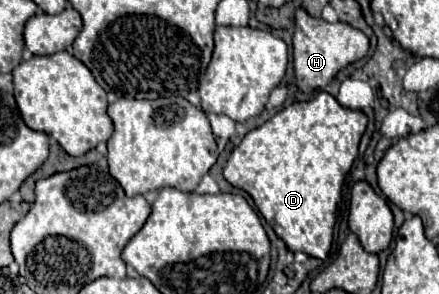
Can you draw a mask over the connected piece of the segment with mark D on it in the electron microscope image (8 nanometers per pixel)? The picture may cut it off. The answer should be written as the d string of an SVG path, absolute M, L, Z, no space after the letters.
M320 91L310 101L280 109L264 125L246 133L224 167L224 179L254 199L260 215L290 251L326 259L344 177L358 155L366 121L362 111L346 109Z

